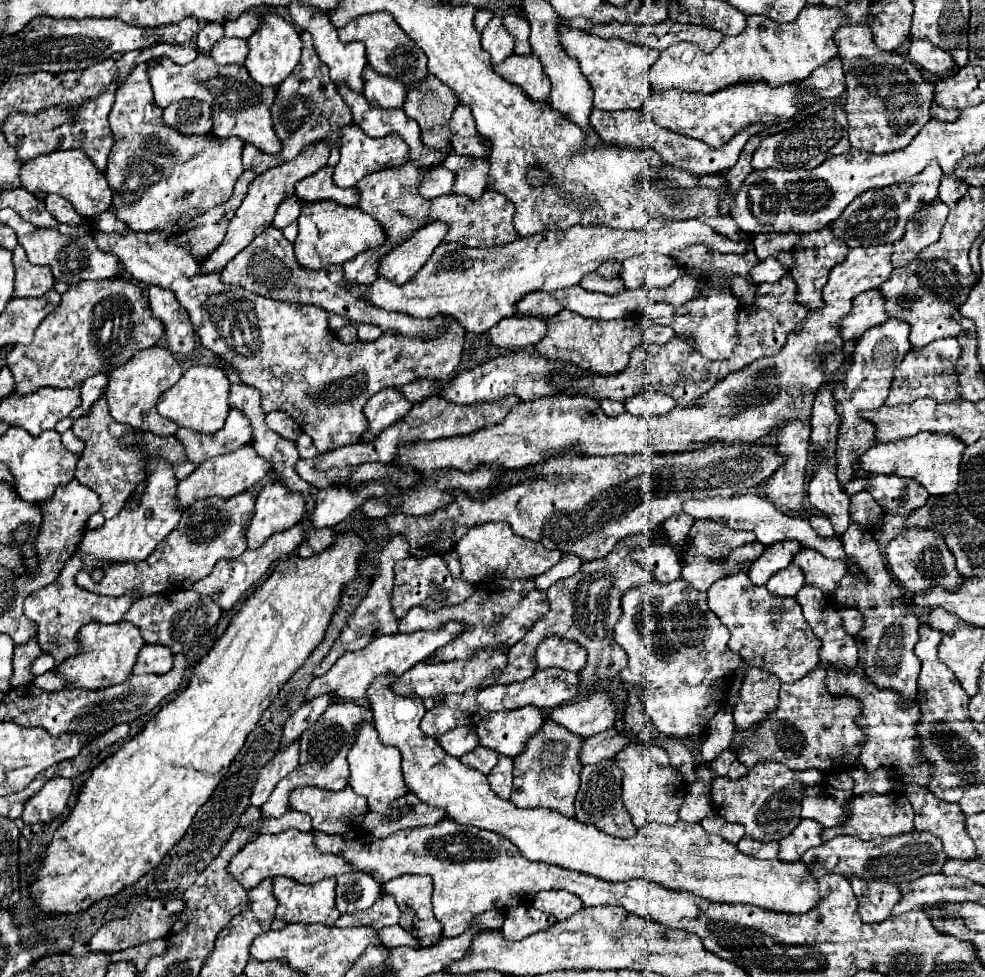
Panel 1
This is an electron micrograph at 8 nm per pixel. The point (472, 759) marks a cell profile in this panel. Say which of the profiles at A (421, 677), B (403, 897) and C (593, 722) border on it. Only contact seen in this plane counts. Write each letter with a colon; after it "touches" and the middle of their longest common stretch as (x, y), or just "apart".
A: apart
B: apart
C: apart

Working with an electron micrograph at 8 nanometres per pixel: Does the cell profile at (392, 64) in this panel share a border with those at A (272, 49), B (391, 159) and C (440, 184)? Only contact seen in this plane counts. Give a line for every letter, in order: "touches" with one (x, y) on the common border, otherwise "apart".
A: apart
B: apart
C: apart

